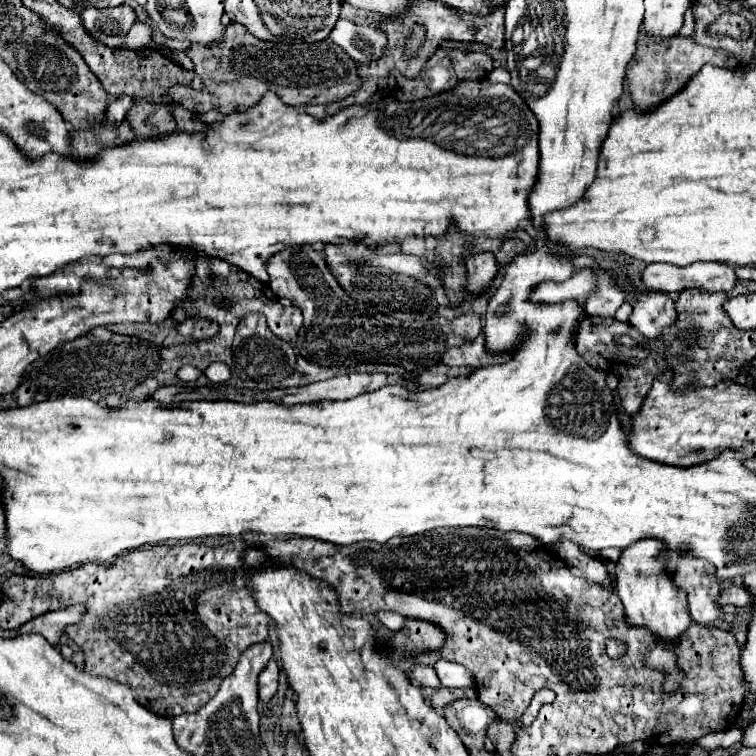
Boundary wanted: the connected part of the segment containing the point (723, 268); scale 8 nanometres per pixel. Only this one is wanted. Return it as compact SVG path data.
M694 262L684 268L672 264L648 264L642 272L648 292L682 292L684 288L732 290L738 282L734 268L720 262Z

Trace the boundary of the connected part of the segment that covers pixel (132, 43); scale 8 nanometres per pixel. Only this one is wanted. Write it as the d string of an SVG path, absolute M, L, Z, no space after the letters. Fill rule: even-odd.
M138 22L138 24L134 24L134 26L130 28L130 32L126 34L122 48L134 48L134 50L140 50L140 48L144 48L150 40L152 40L152 36L150 36L150 26Z

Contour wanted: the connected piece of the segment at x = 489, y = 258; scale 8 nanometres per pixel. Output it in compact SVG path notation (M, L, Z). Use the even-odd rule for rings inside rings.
M484 252L472 254L466 260L466 268L468 268L468 290L474 294L484 294L490 288L492 280L496 278L498 264L490 252Z

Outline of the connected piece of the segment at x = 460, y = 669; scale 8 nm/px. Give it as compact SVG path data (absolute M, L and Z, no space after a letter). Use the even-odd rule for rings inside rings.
M440 658L436 662L434 670L436 670L442 686L446 686L446 688L468 688L468 686L474 686L472 674L462 664L448 662L448 660Z

